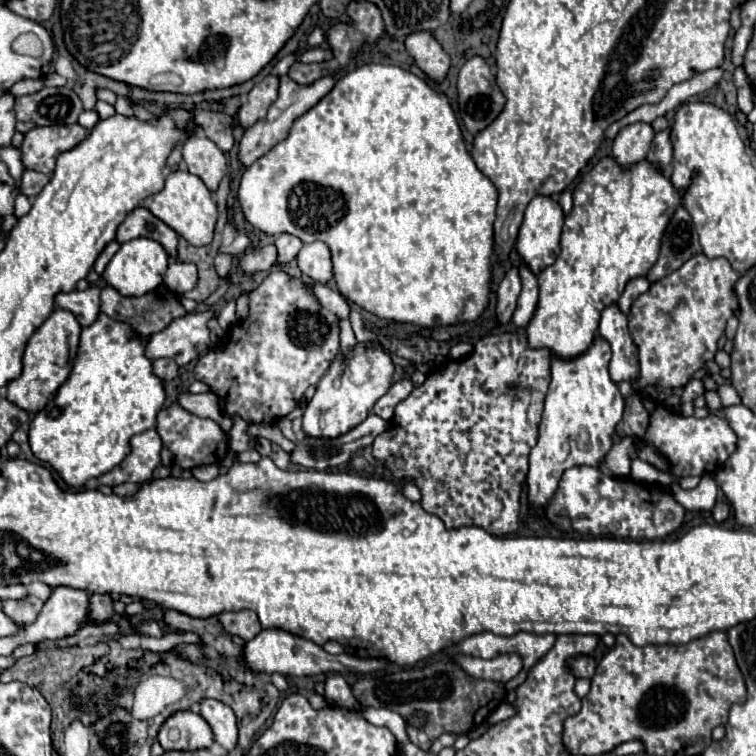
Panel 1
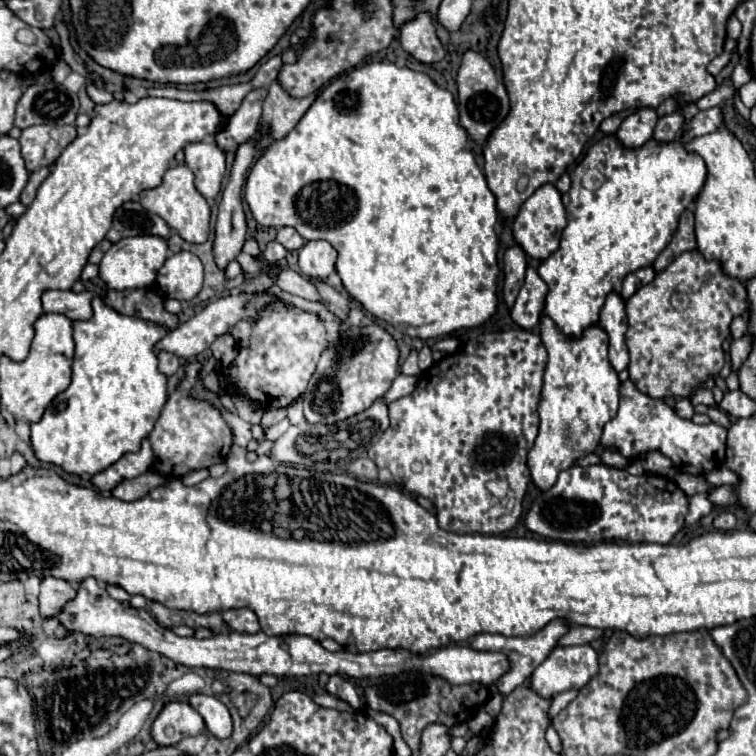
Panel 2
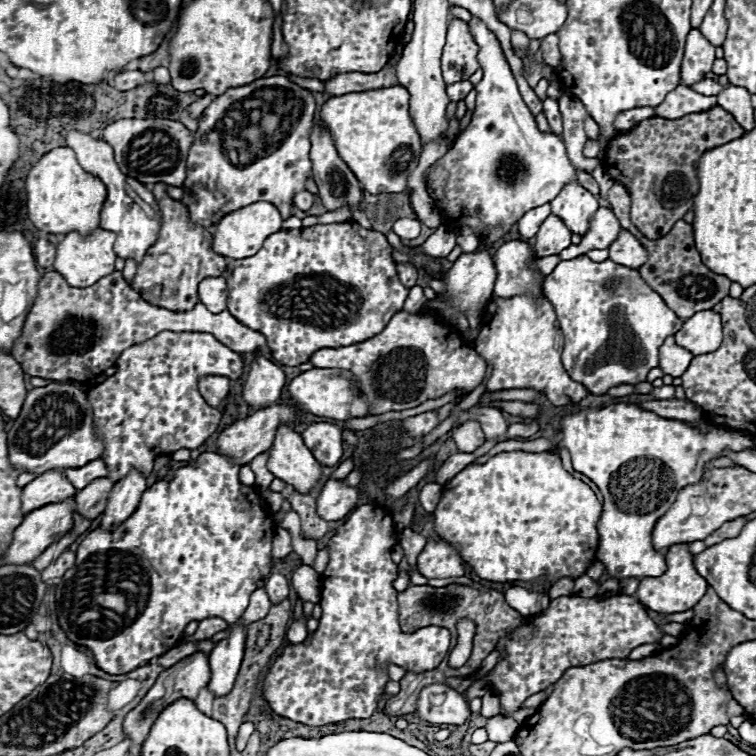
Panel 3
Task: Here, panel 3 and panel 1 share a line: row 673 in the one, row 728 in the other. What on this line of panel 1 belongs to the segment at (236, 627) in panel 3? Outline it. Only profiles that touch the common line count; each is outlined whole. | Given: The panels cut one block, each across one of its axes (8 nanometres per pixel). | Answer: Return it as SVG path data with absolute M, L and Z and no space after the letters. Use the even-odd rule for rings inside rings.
M202 700L200 702L202 718L210 724L214 732L214 740L226 750L234 750L238 744L238 724L236 724L236 714L230 706L218 702L218 700Z

